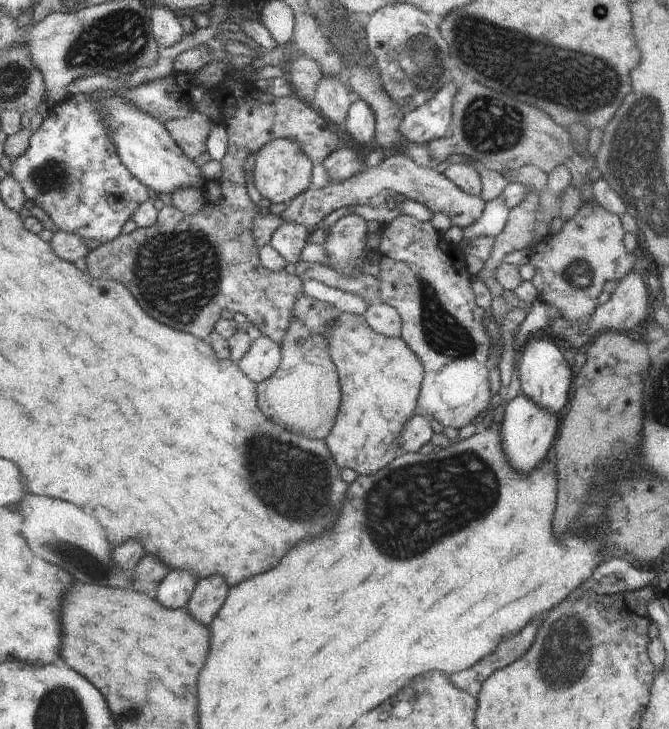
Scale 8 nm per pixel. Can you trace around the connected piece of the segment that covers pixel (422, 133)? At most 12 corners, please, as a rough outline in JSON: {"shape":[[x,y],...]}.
{"shape":[[453,81],[406,113],[401,134],[428,144],[449,135]]}

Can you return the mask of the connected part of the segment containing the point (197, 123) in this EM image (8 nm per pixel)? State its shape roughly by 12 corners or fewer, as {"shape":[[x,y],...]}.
{"shape":[[195,111],[164,125],[185,156],[206,157],[213,126]]}

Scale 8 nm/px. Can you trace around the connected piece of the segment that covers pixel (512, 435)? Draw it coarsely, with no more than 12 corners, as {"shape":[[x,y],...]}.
{"shape":[[525,395],[503,410],[507,462],[529,472],[556,437],[557,417]]}

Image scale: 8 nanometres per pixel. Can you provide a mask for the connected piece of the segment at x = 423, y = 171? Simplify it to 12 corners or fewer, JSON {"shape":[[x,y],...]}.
{"shape":[[393,152],[381,164],[297,196],[279,215],[311,230],[347,206],[395,195],[473,224],[478,196]]}

